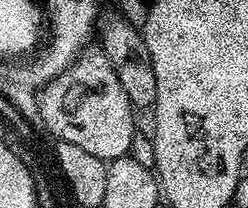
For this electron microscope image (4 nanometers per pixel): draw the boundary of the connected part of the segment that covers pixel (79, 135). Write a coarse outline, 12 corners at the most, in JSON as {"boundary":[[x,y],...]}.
{"boundary":[[103,51],[77,55],[39,94],[53,140],[105,161],[138,132]]}

